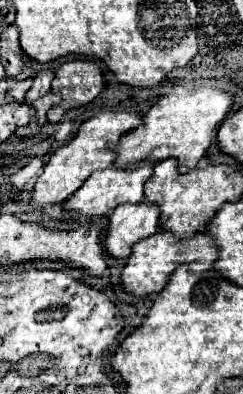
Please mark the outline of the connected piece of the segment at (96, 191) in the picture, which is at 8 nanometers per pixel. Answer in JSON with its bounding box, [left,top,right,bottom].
[64,164,152,216]

